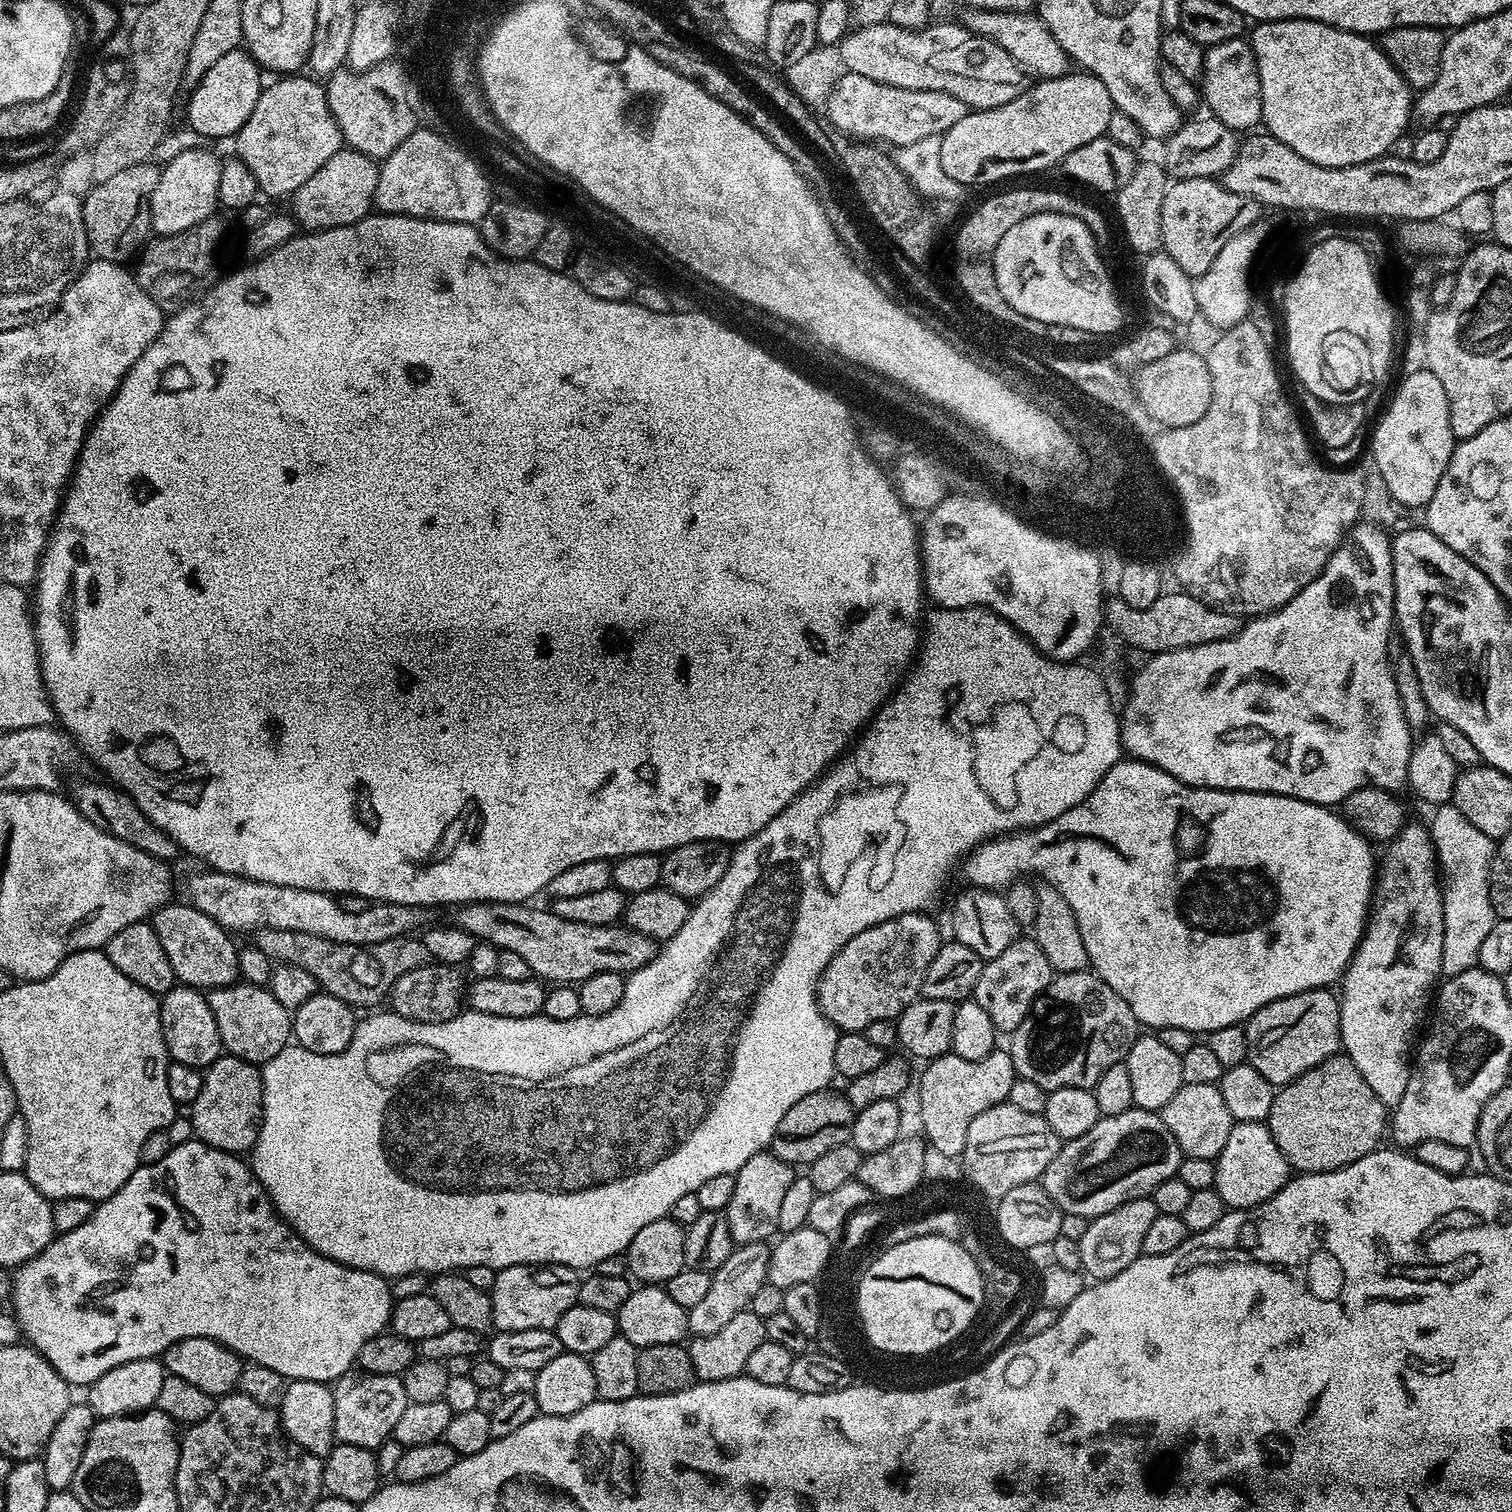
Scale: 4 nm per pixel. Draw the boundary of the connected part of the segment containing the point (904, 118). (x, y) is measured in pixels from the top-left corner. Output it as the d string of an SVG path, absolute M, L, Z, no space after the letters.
M850 72L838 81L832 92L827 93L826 100L828 100L828 120L835 131L851 136L853 140L879 142L881 145L892 144L891 146L896 148L922 142L922 138L941 137L946 130L950 130L950 126L954 126L954 122L962 122L964 115L970 111L968 105L945 92L900 89L898 86L884 85L882 82L871 81L861 74Z

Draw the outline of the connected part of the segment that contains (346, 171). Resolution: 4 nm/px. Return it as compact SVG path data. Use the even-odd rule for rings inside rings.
M341 146L327 162L290 197L291 215L301 229L309 232L321 232L327 228L350 226L362 218L373 215L376 187L380 169L373 157L358 150Z

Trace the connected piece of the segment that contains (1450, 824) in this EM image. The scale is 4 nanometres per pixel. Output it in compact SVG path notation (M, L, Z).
M1438 734L1428 736L1417 743L1410 754L1407 787L1420 800L1428 804L1444 804L1437 808L1430 820L1428 833L1436 852L1437 863L1444 875L1444 933L1442 934L1441 973L1445 977L1457 976L1467 968L1477 967L1486 934L1490 934L1498 919L1492 908L1489 894L1489 874L1495 856L1495 841L1467 821L1451 802L1458 769L1454 758L1446 754L1442 738Z

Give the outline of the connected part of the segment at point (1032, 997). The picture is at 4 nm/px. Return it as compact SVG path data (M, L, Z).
M1017 938L1010 946L1006 946L1006 950L1002 950L1002 954L998 958L987 961L982 974L978 974L978 982L972 991L972 996L978 1002L978 1006L982 1006L982 1010L986 1010L986 1014L990 1014L990 1022L994 1022L996 1031L1000 1034L1004 1034L1004 1032L1011 1034L1016 1031L1019 1024L1032 1011L1036 999L1046 991L1048 983L1052 981L1054 975L1046 954L1042 954L1042 946L1038 946L1035 939L1027 939Z

